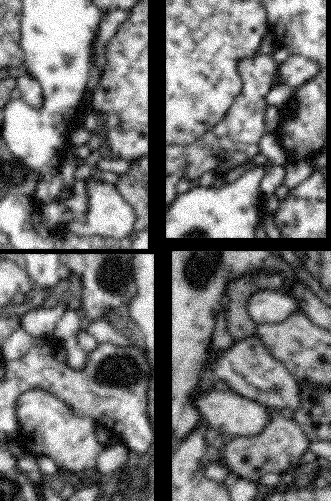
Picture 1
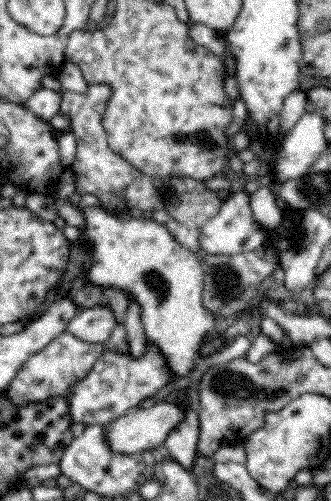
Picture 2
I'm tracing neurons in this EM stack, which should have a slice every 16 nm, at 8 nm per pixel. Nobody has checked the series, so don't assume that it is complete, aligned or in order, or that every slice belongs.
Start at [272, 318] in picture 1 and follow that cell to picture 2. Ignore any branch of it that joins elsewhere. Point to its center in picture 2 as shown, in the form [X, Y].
[94, 325]

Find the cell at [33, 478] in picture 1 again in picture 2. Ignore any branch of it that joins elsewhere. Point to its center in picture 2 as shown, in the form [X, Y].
[321, 477]

